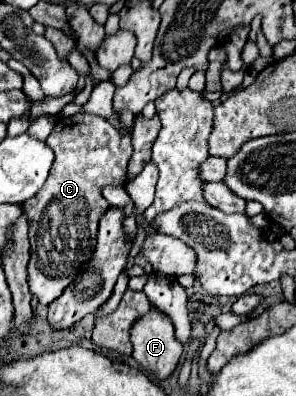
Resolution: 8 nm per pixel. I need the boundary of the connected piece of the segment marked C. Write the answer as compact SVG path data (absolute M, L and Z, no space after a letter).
M121 111L121 125L127 127L127 133L119 131L105 117L77 113L63 117L47 137L47 145L55 153L51 173L43 189L39 189L31 201L23 203L27 217L31 217L31 259L27 265L27 281L41 307L55 301L93 257L97 225L101 215L109 209L101 189L107 185L123 185L127 179L125 169L127 161L131 159L133 127L131 111Z

